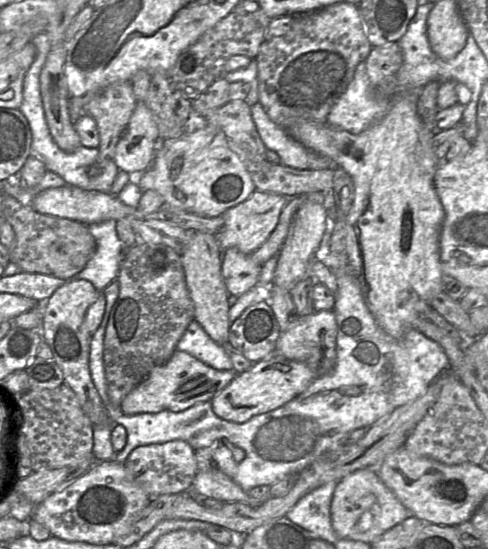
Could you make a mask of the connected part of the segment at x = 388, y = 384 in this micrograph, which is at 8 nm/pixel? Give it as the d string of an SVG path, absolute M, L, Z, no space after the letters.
M116 220L90 224L88 228L96 240L96 251L75 278L91 282L106 299L102 321L90 342L89 369L112 423L122 425L127 432L126 445L114 456L119 463L124 464L132 450L139 446L183 440L194 450L211 448L217 467L245 492L256 486L270 487L288 474L299 474L320 454L346 447L344 439L348 434L359 428L369 428L396 408L416 400L448 369L448 357L437 343L415 329L409 329L399 339L388 335L368 309L358 278L353 273L335 274L338 286L332 309L337 322L335 367L330 373L317 377L290 402L244 423L216 416L211 400L179 412L126 415L109 400L103 349L109 315L119 295L116 279L128 248L117 235Z

